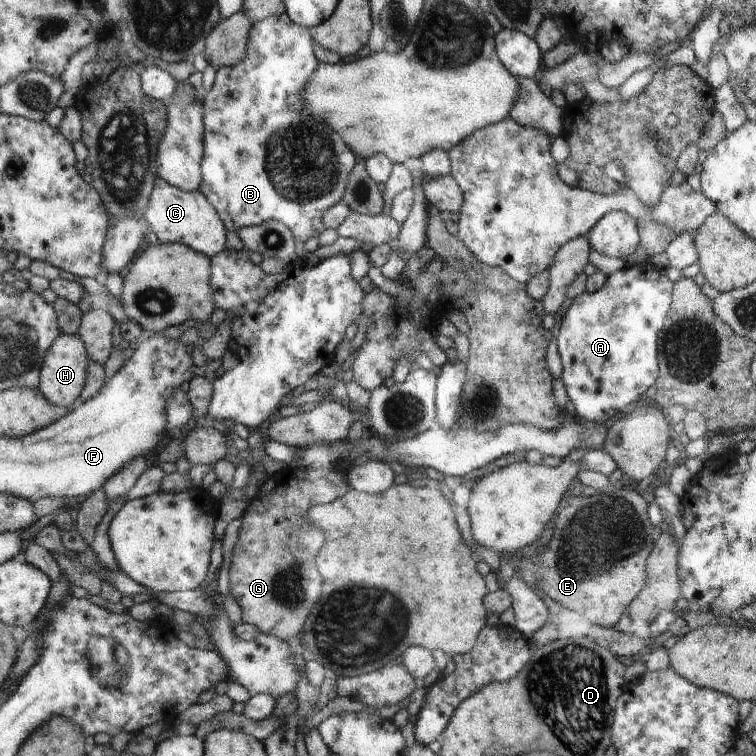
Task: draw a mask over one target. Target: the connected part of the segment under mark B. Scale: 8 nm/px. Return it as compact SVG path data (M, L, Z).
M282 13L255 22L240 62L217 69L213 88L204 97L206 160L200 191L213 201L228 230L237 232L242 227L276 220L290 228L293 236L306 241L327 229L322 216L342 201L356 156L338 132L304 110L304 92L316 66L318 60L310 32Z

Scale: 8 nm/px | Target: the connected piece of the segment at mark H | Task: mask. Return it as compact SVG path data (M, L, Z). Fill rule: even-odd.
M62 334L50 348L41 374L41 389L48 400L64 408L75 407L89 380L90 361L89 349L79 334Z

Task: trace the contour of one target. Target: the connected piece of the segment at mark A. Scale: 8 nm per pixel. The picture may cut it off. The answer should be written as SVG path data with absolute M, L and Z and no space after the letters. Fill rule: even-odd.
M638 264L627 265L607 276L606 284L590 293L585 290L576 298L560 320L561 327L555 336L561 358L562 382L568 398L574 404L576 417L587 422L601 423L608 418L617 418L628 406L636 404L640 396L658 378L656 340L666 320L666 312L672 302L672 282L664 272L656 268L640 268Z

